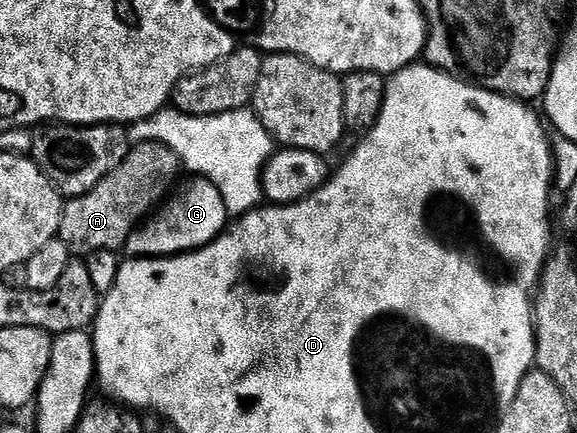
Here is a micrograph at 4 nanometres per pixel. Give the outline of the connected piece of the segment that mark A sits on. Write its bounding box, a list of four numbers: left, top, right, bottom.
[58,142,178,256]

